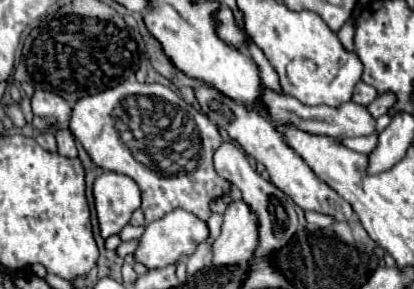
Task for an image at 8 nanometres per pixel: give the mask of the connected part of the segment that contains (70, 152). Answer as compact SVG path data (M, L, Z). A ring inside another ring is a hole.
M59 129L55 133L57 137L57 145L59 145L59 153L63 157L77 157L77 147L75 147L75 139L69 133L69 129Z

